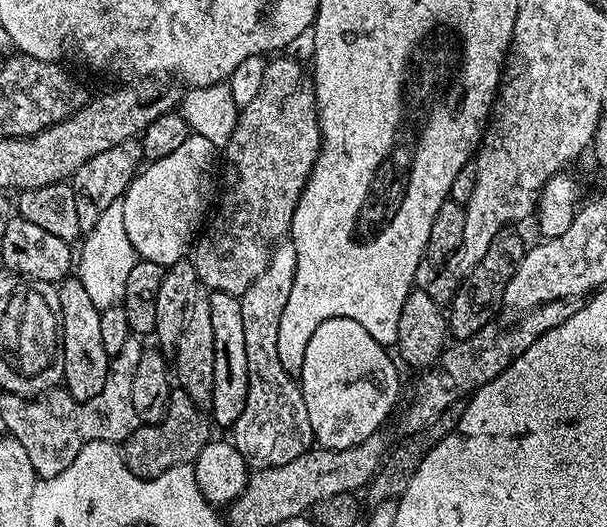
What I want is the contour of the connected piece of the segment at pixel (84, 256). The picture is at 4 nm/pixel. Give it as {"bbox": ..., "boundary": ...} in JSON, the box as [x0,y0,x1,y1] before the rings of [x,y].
{"bbox":[77,201,137,311],"boundary":[[[122,201],[109,204],[109,208],[105,208],[105,212],[99,217],[93,229],[86,231],[79,248],[77,276],[85,286],[89,300],[93,300],[93,304],[99,311],[120,305],[125,296],[125,284],[129,280],[129,272],[133,272],[137,261],[133,244],[129,244],[129,236],[125,232],[125,212]]]}

